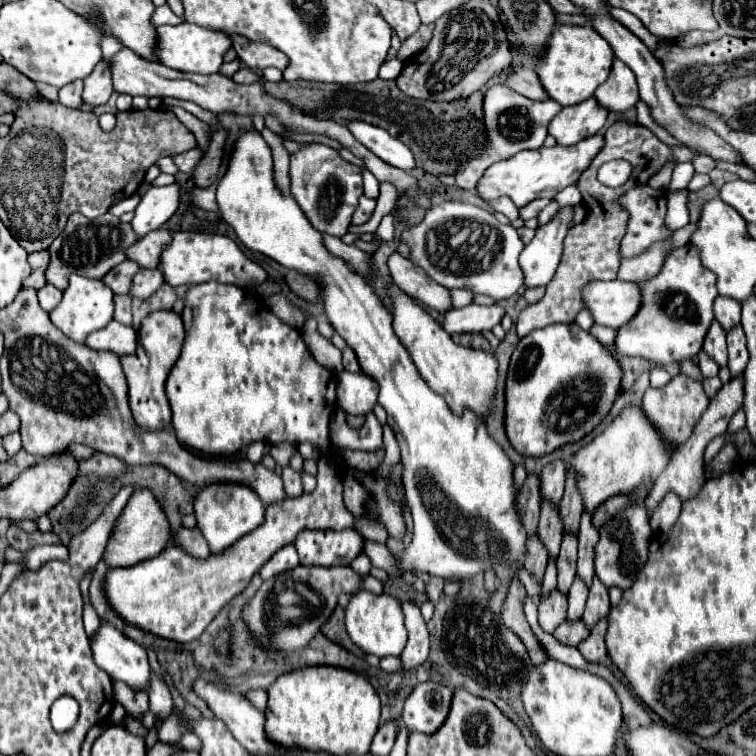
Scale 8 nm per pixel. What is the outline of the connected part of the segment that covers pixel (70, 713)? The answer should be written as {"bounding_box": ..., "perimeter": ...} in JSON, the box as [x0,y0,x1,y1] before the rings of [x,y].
{"bounding_box":[50,696,78,732],"perimeter":[[[62,696],[52,704],[50,720],[58,732],[70,730],[76,724],[76,718],[78,718],[78,704],[70,696]]]}

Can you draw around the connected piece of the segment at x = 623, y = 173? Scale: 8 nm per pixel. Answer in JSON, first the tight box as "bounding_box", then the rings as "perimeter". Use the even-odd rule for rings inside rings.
{"bounding_box":[598,160,632,188],"perimeter":[[[612,160],[608,164],[604,164],[600,170],[598,170],[598,180],[606,186],[612,186],[612,188],[618,188],[622,186],[628,178],[630,178],[630,172],[632,172],[632,166],[624,160]]]}

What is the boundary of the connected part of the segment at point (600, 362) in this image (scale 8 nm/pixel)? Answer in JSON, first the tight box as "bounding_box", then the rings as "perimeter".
{"bounding_box":[506,324,622,456],"perimeter":[[[552,324],[526,334],[510,360],[506,378],[506,434],[510,444],[522,456],[544,456],[564,444],[578,442],[590,434],[610,412],[616,396],[620,394],[622,368],[618,360],[578,324]]]}

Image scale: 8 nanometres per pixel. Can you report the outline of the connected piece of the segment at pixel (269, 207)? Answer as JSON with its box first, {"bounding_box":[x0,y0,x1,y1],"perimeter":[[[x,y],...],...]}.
{"bounding_box":[216,130,526,580],"perimeter":[[[242,130],[238,134],[228,160],[226,174],[222,176],[216,188],[216,202],[222,220],[234,228],[236,236],[248,250],[260,252],[288,270],[296,270],[304,276],[316,278],[324,302],[324,314],[330,326],[336,334],[344,338],[344,342],[352,350],[356,350],[360,370],[380,384],[378,404],[386,410],[388,424],[392,426],[396,440],[400,444],[400,462],[404,466],[402,482],[408,500],[406,506],[410,508],[414,518],[412,542],[404,548],[402,556],[396,558],[396,568],[402,574],[420,570],[434,576],[442,576],[446,580],[472,580],[472,576],[486,570],[494,570],[498,578],[516,578],[516,566],[526,558],[526,532],[520,524],[520,518],[516,516],[516,488],[512,482],[512,462],[508,460],[504,450],[490,438],[484,422],[474,412],[468,410],[464,416],[452,414],[444,398],[432,392],[432,388],[422,380],[406,346],[400,342],[392,328],[390,310],[384,308],[382,300],[374,294],[374,290],[364,282],[360,274],[352,272],[342,258],[326,250],[322,234],[310,226],[310,222],[298,208],[296,200],[278,190],[274,182],[272,152],[258,130]]]}

